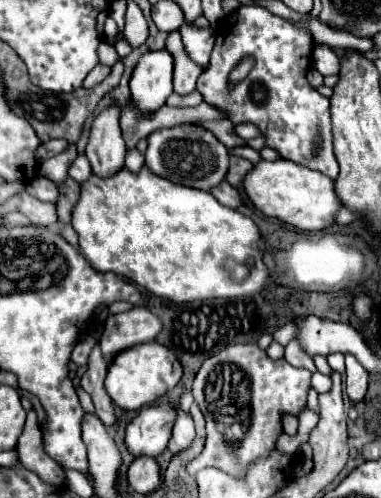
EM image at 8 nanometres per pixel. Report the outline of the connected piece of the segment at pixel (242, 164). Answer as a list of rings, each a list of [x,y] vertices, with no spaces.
[[[230,157],[230,167],[228,167],[228,173],[226,173],[226,181],[232,185],[232,187],[240,187],[242,183],[242,177],[252,169],[254,165],[246,159],[240,159],[240,157]]]

